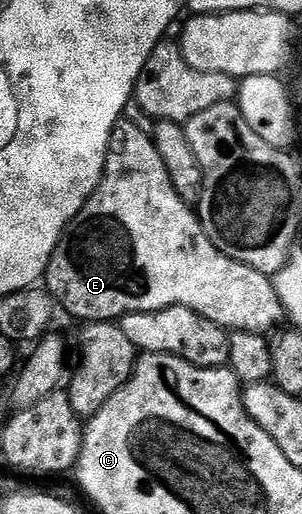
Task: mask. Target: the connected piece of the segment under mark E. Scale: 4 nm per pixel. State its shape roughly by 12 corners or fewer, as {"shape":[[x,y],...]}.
{"shape":[[127,118],[45,288],[82,322],[285,320]]}

